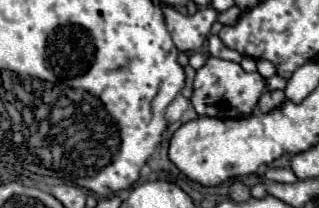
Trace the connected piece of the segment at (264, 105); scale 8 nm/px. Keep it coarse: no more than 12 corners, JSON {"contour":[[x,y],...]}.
{"contour":[[266,90],[258,100],[258,110],[268,110],[284,102],[284,90]]}

